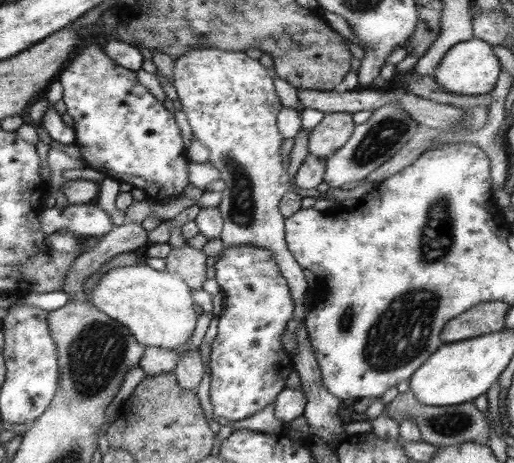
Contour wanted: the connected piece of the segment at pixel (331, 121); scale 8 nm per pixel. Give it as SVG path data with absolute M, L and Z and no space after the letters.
M347 112L325 113L309 136L308 152L312 156L332 157L353 136L356 122Z

